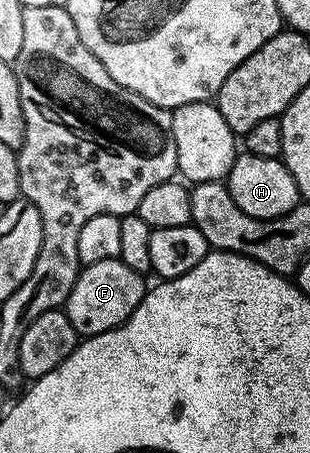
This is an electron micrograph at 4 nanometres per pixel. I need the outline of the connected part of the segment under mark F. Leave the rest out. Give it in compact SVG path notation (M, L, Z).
M121 259L96 261L85 264L79 270L76 281L72 285L72 293L68 293L64 310L68 321L72 321L72 329L80 337L89 337L108 333L108 329L116 329L142 303L148 290L143 272L128 269Z

